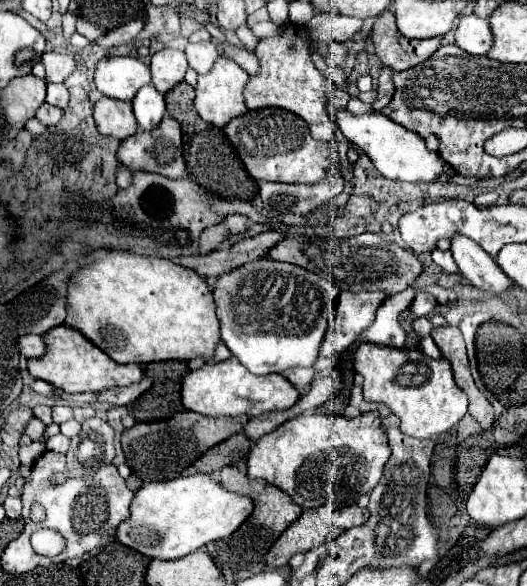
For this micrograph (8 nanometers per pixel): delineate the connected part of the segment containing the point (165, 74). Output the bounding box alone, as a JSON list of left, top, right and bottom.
[150,47,188,95]

